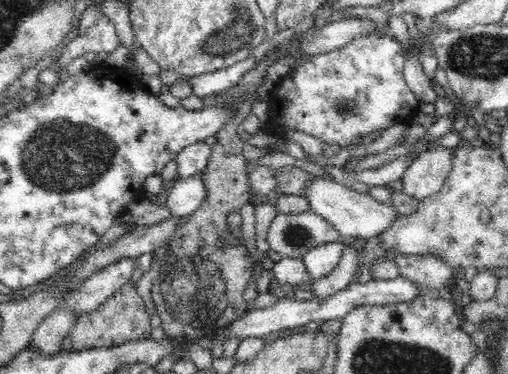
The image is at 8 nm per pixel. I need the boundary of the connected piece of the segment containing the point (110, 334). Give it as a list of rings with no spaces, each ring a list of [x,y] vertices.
[[[130,280],[99,308],[79,316],[75,326],[71,328],[71,331],[63,340],[61,349],[80,351],[103,347],[111,348],[111,346],[119,346],[125,342],[145,339],[152,330],[149,317],[143,299],[141,299],[141,296],[137,293],[137,288]]]

